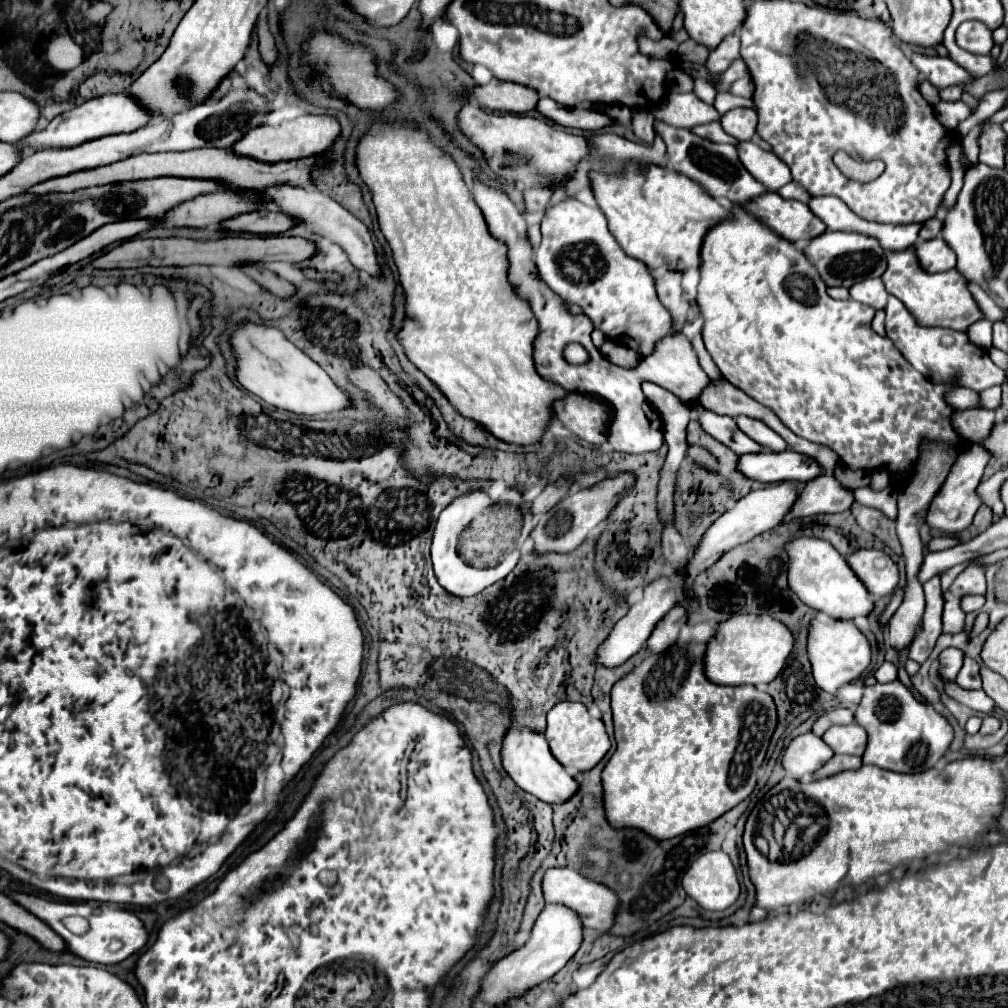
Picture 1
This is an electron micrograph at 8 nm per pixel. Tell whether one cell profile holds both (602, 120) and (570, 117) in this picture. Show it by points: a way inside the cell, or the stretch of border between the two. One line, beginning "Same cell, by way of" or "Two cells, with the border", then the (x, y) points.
Same cell, by way of (586, 117)

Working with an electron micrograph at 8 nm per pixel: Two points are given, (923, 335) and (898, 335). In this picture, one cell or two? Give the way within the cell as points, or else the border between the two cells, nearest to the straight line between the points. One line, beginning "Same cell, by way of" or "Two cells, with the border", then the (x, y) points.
Same cell, by way of (910, 345)

